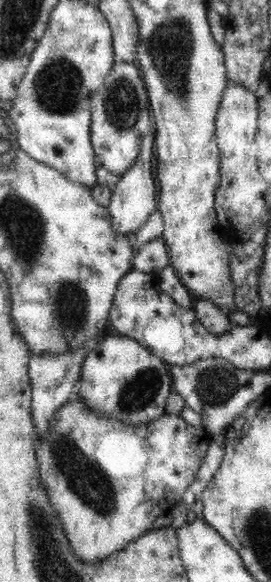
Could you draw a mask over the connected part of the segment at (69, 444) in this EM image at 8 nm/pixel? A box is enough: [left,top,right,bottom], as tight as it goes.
[36,395,210,564]

